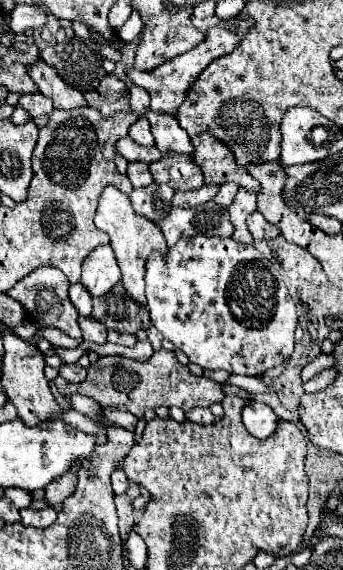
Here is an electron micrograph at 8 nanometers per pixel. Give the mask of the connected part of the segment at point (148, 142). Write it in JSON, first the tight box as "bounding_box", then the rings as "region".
{"bounding_box":[128,117,154,147],"region":[[[140,117],[132,127],[130,127],[130,133],[128,133],[136,143],[144,145],[144,147],[154,147],[154,137],[152,137],[152,131],[150,131],[150,123],[146,117]]]}

